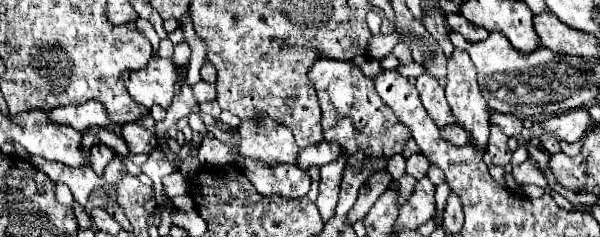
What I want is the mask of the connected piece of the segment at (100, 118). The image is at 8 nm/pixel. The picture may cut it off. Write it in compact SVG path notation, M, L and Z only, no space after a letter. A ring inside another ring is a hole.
M87 101L83 105L77 105L77 107L57 107L57 109L47 109L45 111L49 115L51 121L55 123L65 123L65 125L71 125L73 129L85 133L85 129L89 125L105 125L105 127L111 127L115 131L115 135L121 137L121 129L119 125L115 125L107 113L105 113L105 107L101 103L95 103L95 101Z

